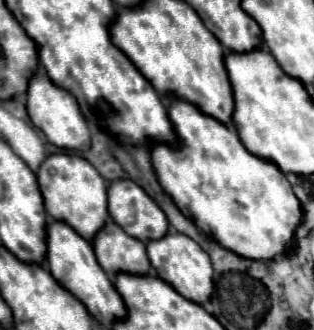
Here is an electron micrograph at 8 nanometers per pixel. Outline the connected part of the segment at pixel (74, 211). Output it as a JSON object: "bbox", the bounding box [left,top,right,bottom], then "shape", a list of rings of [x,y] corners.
{"bbox":[37,154,109,238],"shape":[[[53,154],[41,164],[37,180],[49,218],[69,224],[81,238],[93,238],[93,234],[97,234],[97,230],[101,230],[105,224],[105,218],[109,218],[107,182],[85,158],[71,154]]]}

